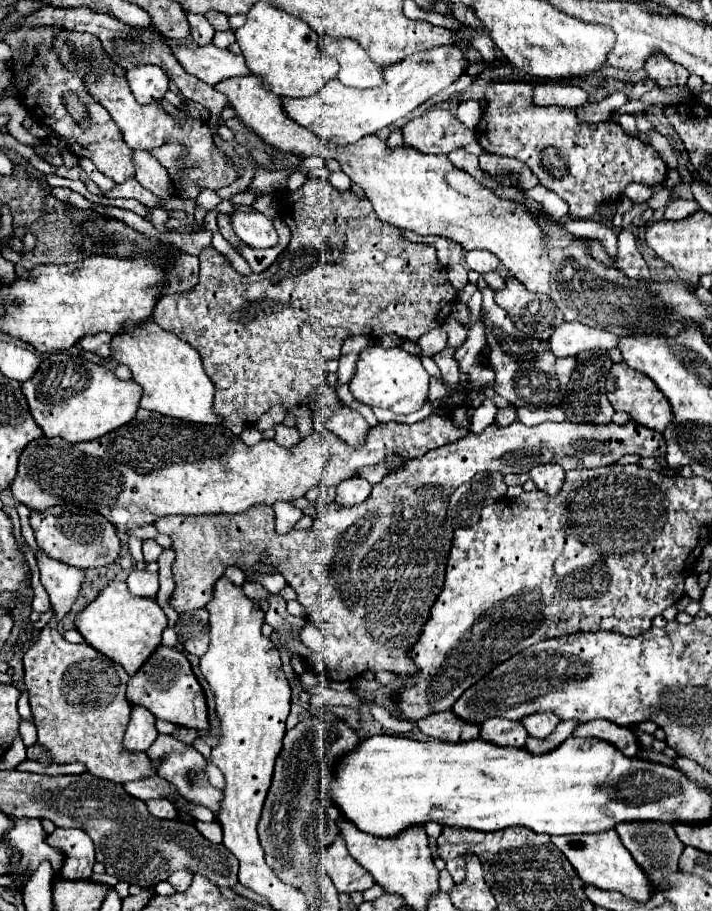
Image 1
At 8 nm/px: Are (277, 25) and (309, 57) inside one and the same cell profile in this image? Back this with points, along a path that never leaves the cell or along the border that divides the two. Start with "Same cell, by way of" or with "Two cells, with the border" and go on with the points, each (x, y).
Same cell, by way of (281, 53)

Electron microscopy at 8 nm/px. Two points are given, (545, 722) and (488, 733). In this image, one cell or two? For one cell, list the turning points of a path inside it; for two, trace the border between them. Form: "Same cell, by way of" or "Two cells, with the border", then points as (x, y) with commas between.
Two cells, with the border (521, 721), (523, 727), (525, 727), (527, 733), (530, 736)

